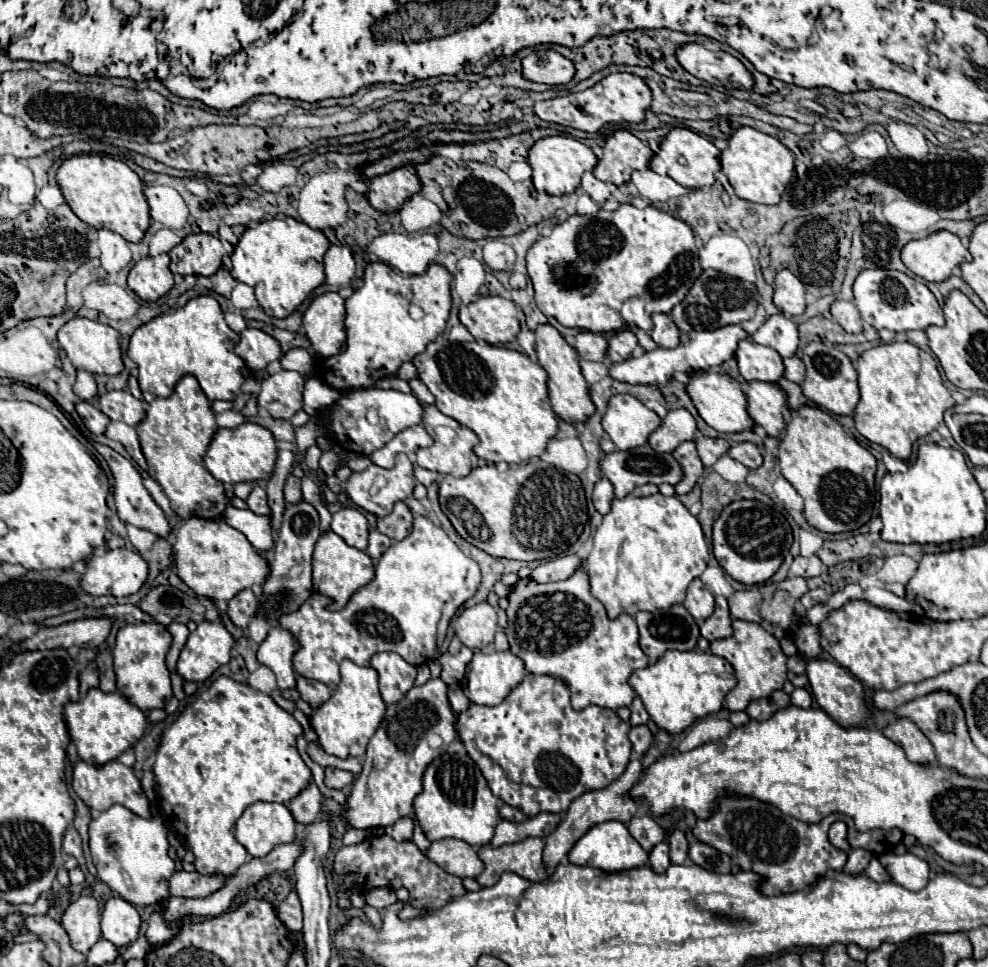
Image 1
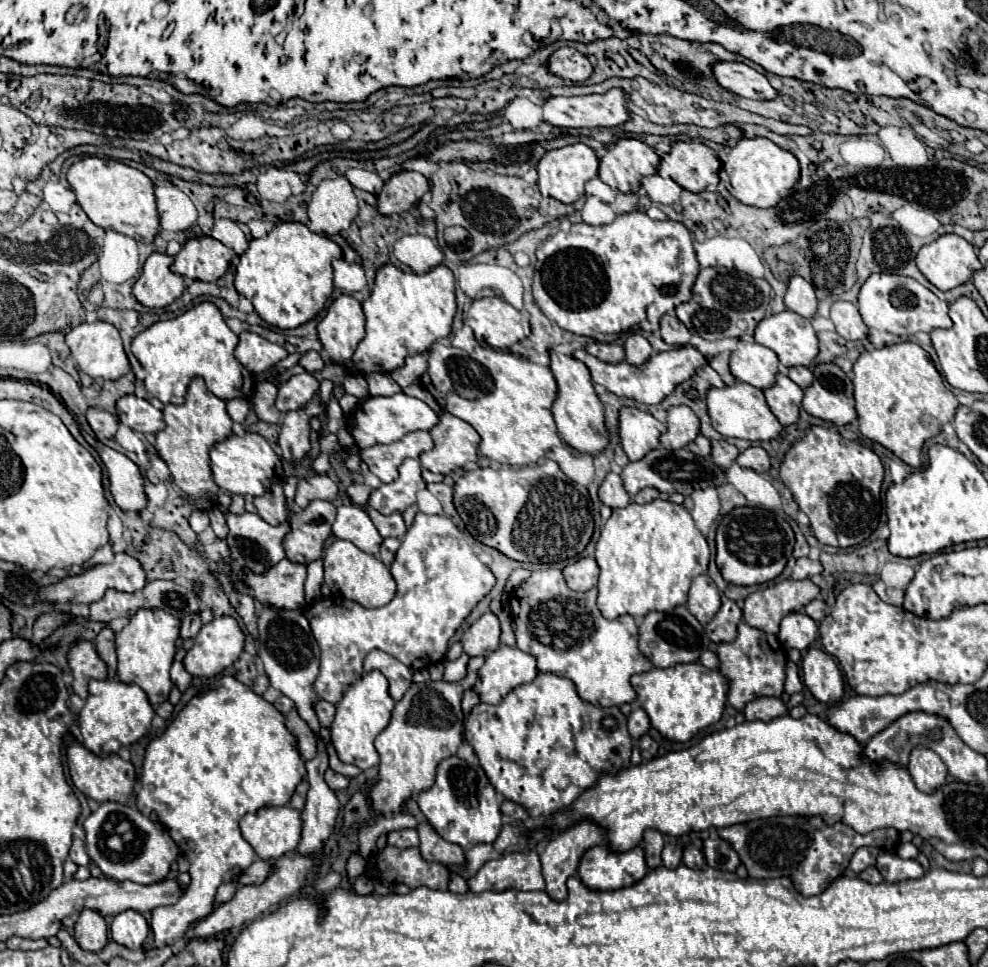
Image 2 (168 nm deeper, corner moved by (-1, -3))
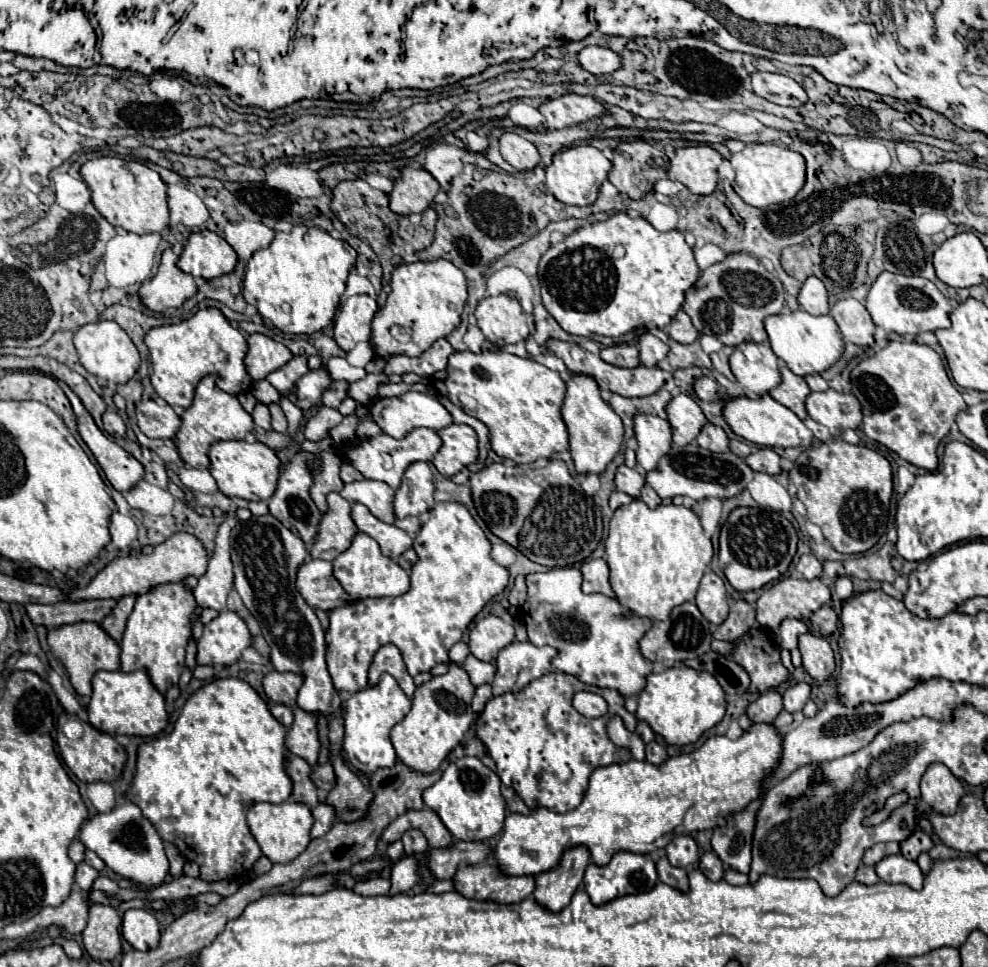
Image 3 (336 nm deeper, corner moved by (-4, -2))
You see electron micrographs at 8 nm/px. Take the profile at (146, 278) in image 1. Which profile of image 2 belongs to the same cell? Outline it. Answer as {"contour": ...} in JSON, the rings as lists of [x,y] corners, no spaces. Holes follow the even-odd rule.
{"contour":[[[152,253],[144,263],[144,273],[134,285],[136,299],[152,309],[160,309],[178,299],[184,291],[184,279],[170,271],[172,257],[166,253]]]}

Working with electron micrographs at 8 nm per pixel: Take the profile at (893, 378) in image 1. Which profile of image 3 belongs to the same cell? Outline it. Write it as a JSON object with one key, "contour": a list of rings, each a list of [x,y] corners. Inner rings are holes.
{"contour":[[[889,342],[871,358],[861,360],[851,372],[851,388],[863,408],[863,432],[925,470],[937,468],[937,444],[949,434],[955,416],[967,408],[951,384],[941,356],[919,342]]]}

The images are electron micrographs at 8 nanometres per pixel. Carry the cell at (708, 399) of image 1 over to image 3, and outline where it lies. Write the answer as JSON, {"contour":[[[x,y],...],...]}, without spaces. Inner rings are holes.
{"contour":[[[763,394],[757,400],[751,400],[747,396],[727,400],[723,406],[723,418],[737,436],[757,446],[789,448],[789,446],[799,446],[799,444],[805,444],[805,446],[813,444],[813,434],[805,428],[805,424],[783,404],[775,402],[769,394]]]}

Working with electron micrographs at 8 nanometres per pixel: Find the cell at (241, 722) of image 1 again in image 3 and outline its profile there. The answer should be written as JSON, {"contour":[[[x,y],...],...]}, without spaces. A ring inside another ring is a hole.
{"contour":[[[223,678],[199,688],[185,702],[173,732],[139,746],[137,772],[127,798],[143,810],[163,840],[173,842],[187,860],[199,862],[201,880],[233,880],[261,858],[261,848],[245,822],[247,808],[255,802],[279,804],[291,796],[285,764],[285,726],[273,718],[265,700],[245,680]]]}

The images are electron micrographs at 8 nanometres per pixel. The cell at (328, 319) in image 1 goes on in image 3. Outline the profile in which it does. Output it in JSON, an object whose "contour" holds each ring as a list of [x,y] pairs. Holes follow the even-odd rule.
{"contour":[[[351,296],[341,304],[333,322],[333,338],[341,350],[349,352],[357,342],[369,340],[369,326],[377,308],[377,302],[369,296]]]}

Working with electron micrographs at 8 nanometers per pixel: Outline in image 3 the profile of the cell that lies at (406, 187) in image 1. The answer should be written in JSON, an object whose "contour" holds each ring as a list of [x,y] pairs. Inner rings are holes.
{"contour":[[[403,168],[389,194],[389,206],[395,214],[423,212],[439,192],[439,182],[423,168]]]}

